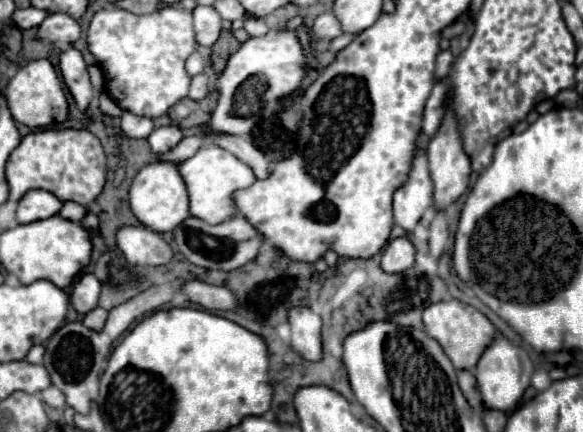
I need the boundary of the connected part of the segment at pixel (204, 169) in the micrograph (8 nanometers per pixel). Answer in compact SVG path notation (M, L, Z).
M203 146L193 158L185 160L179 166L181 176L185 178L189 190L189 210L191 216L201 218L209 224L221 224L237 216L237 206L233 202L233 194L241 188L249 188L257 178L253 170L241 162L235 154L219 148L219 146Z

